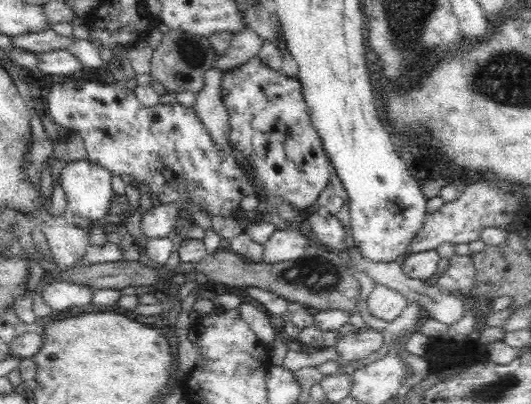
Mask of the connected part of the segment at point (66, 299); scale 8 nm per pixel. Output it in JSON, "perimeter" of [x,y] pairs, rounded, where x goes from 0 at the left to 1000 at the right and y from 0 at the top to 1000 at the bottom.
{"perimeter":[[[105,696],[85,705],[73,725],[89,757],[102,775],[130,767],[137,760],[154,760],[169,750],[179,715],[151,705],[149,700],[119,700]]]}

